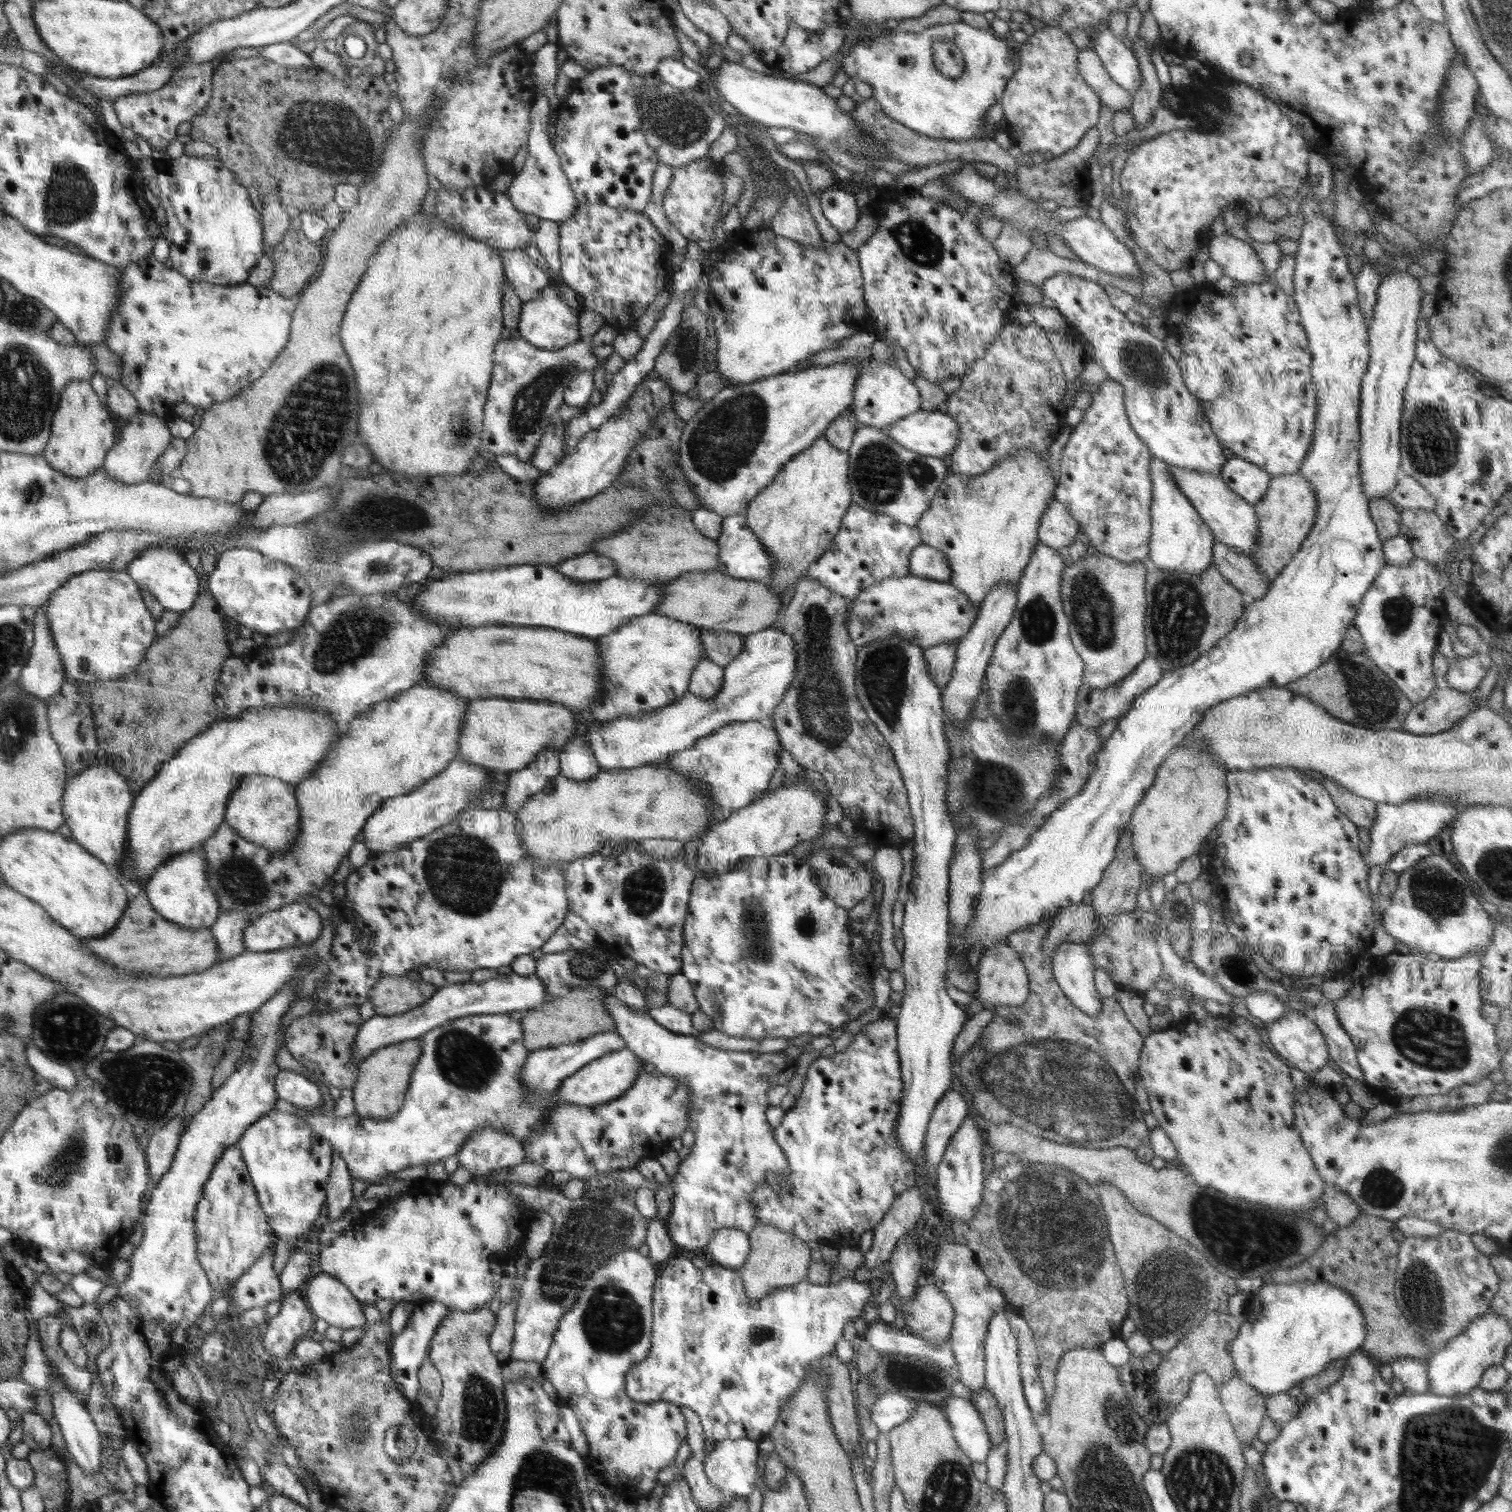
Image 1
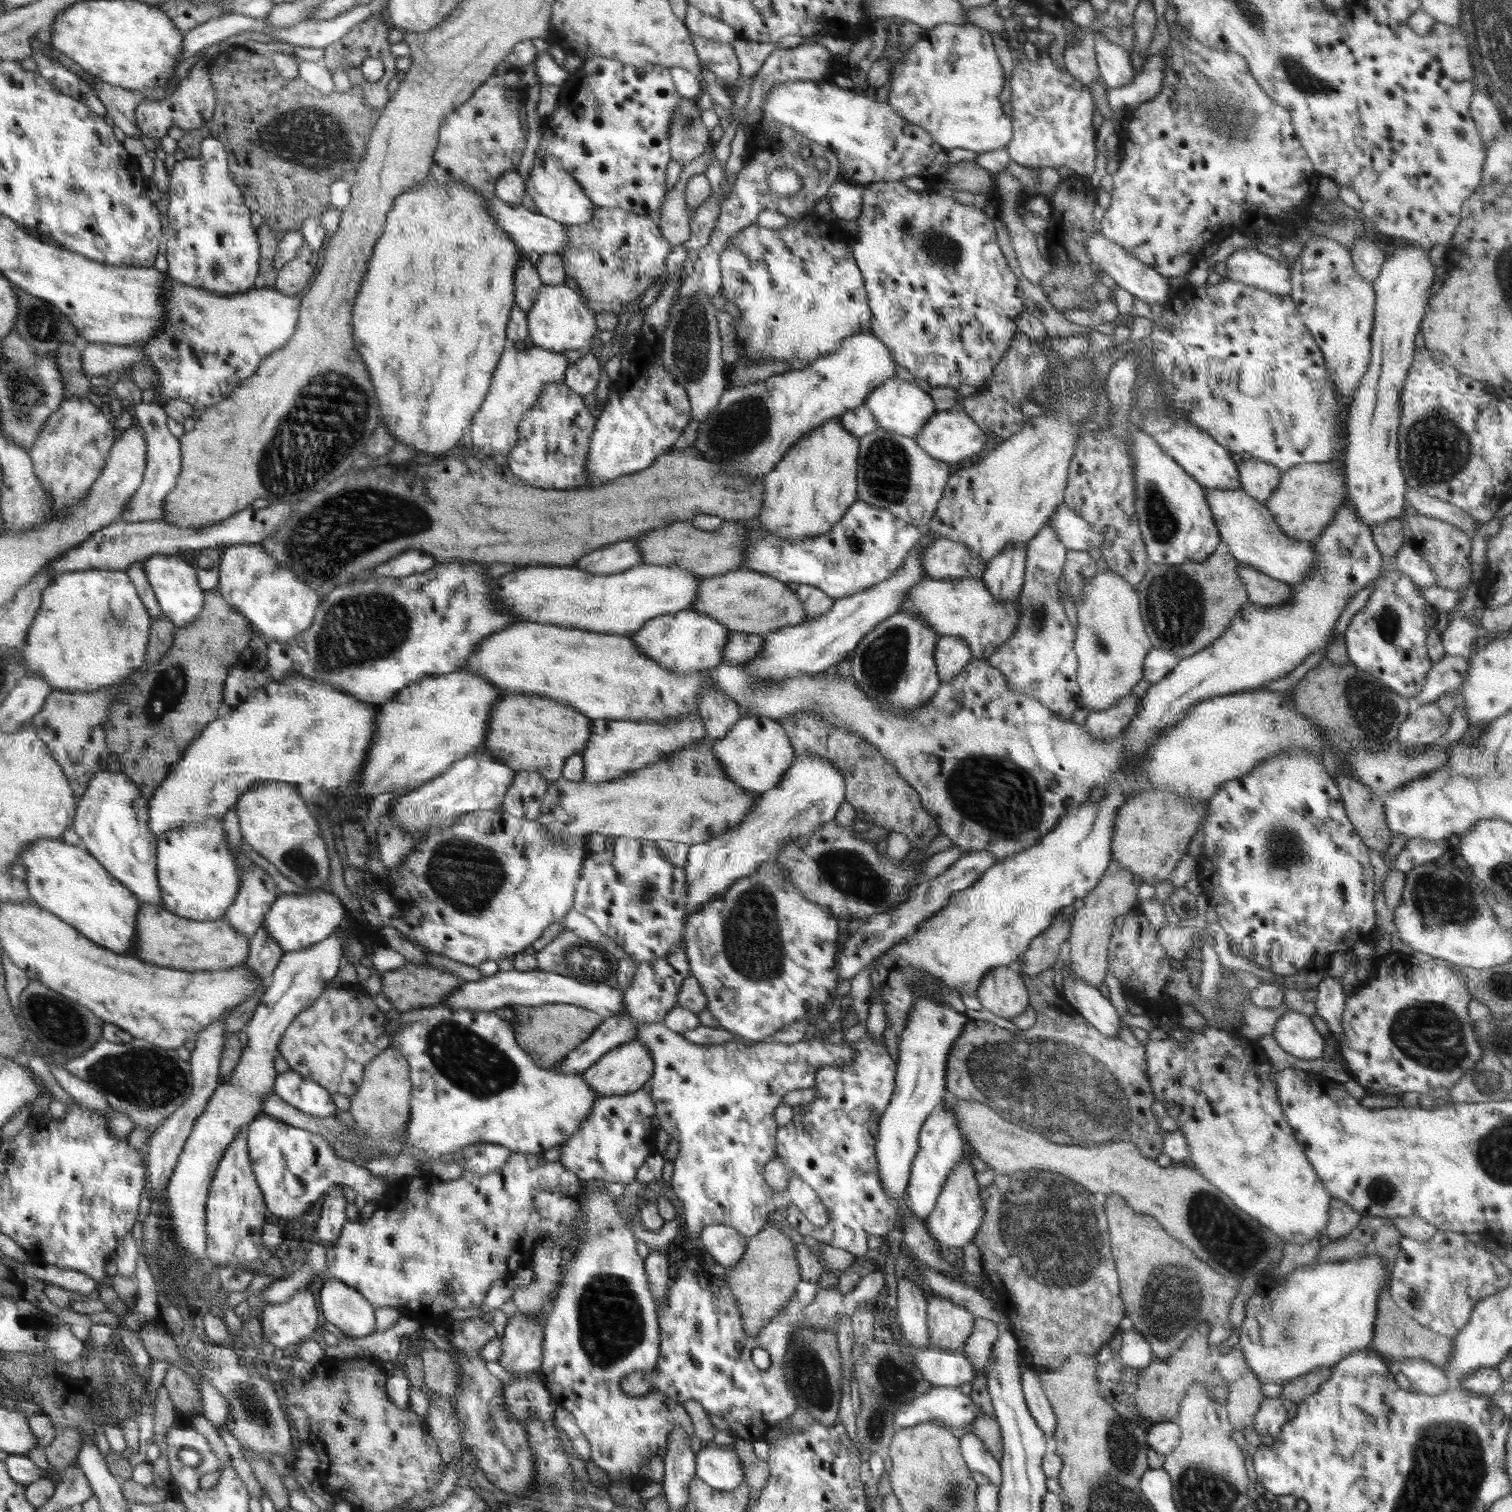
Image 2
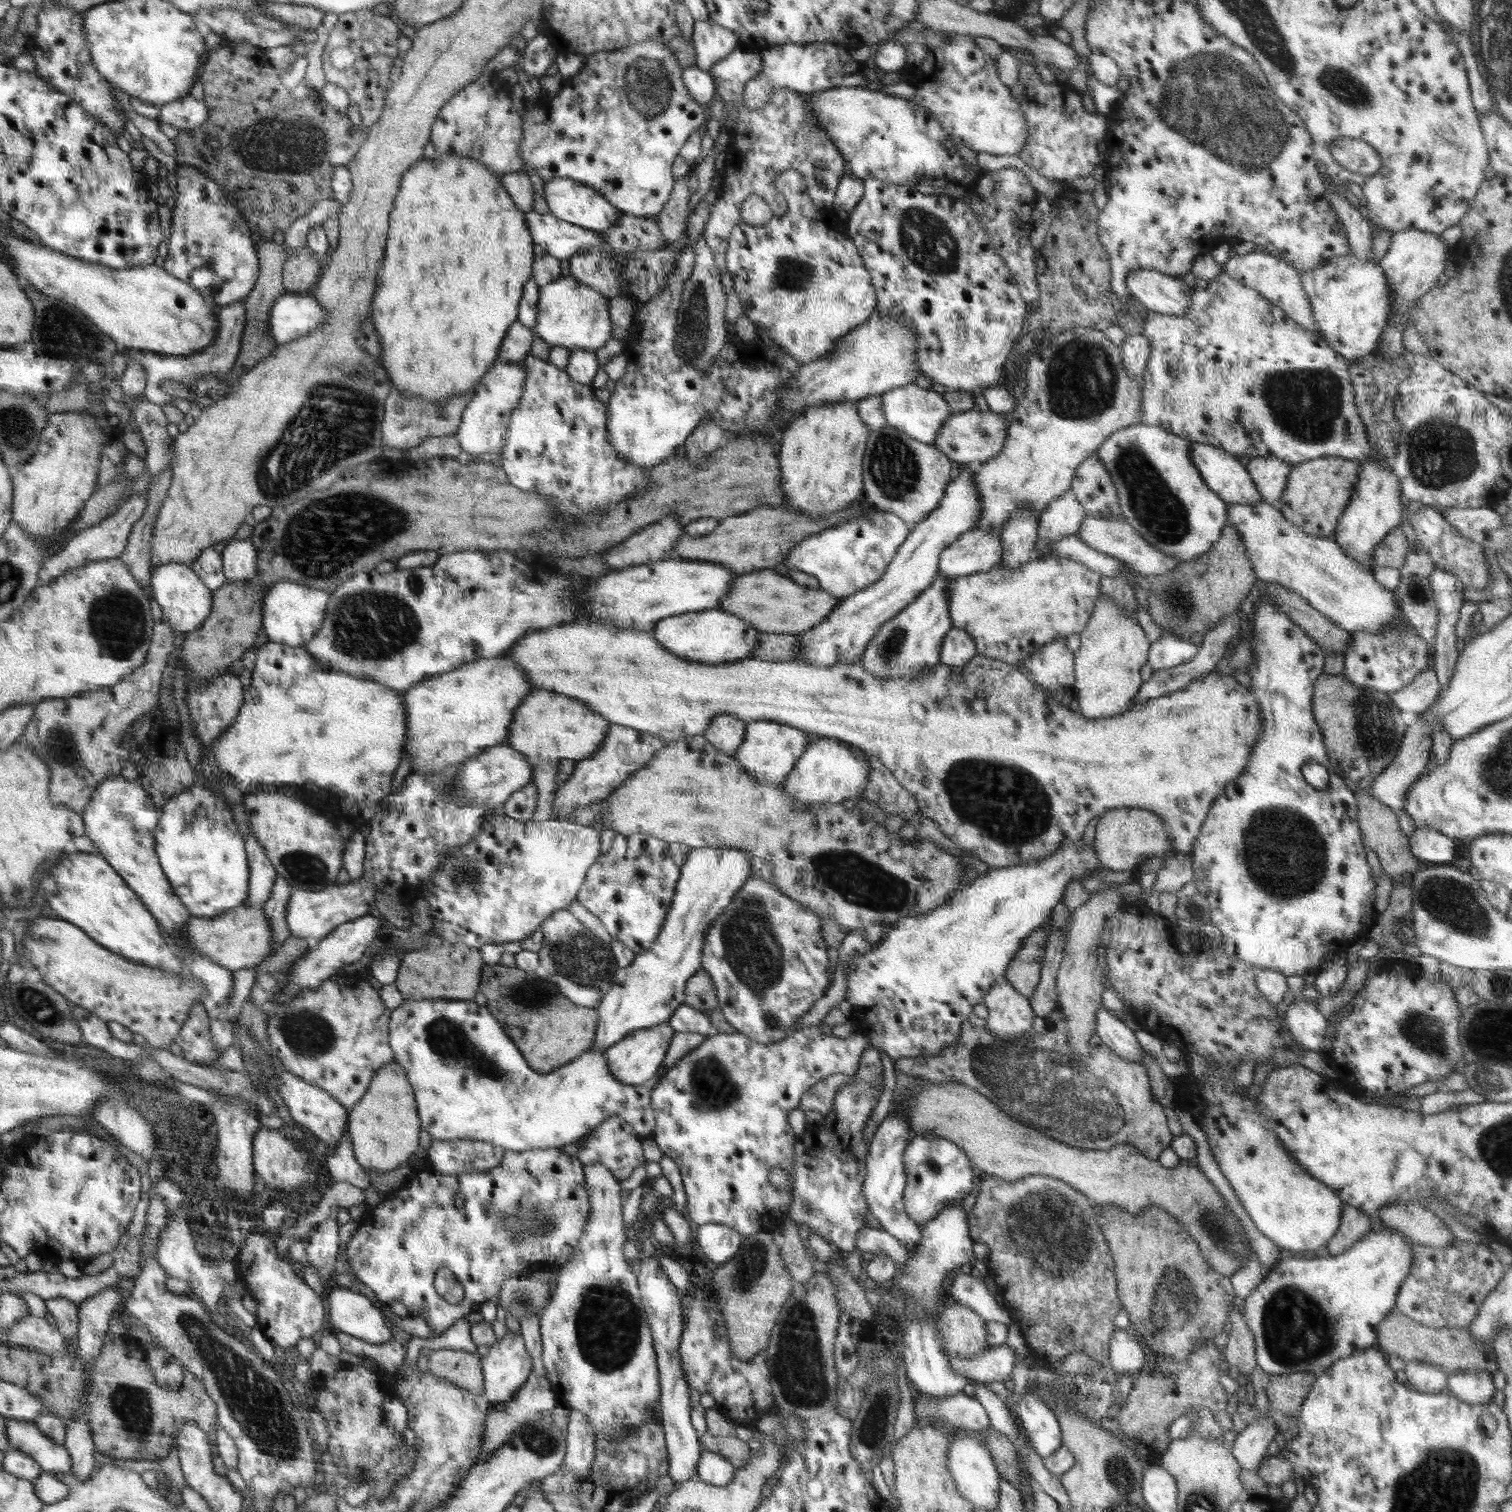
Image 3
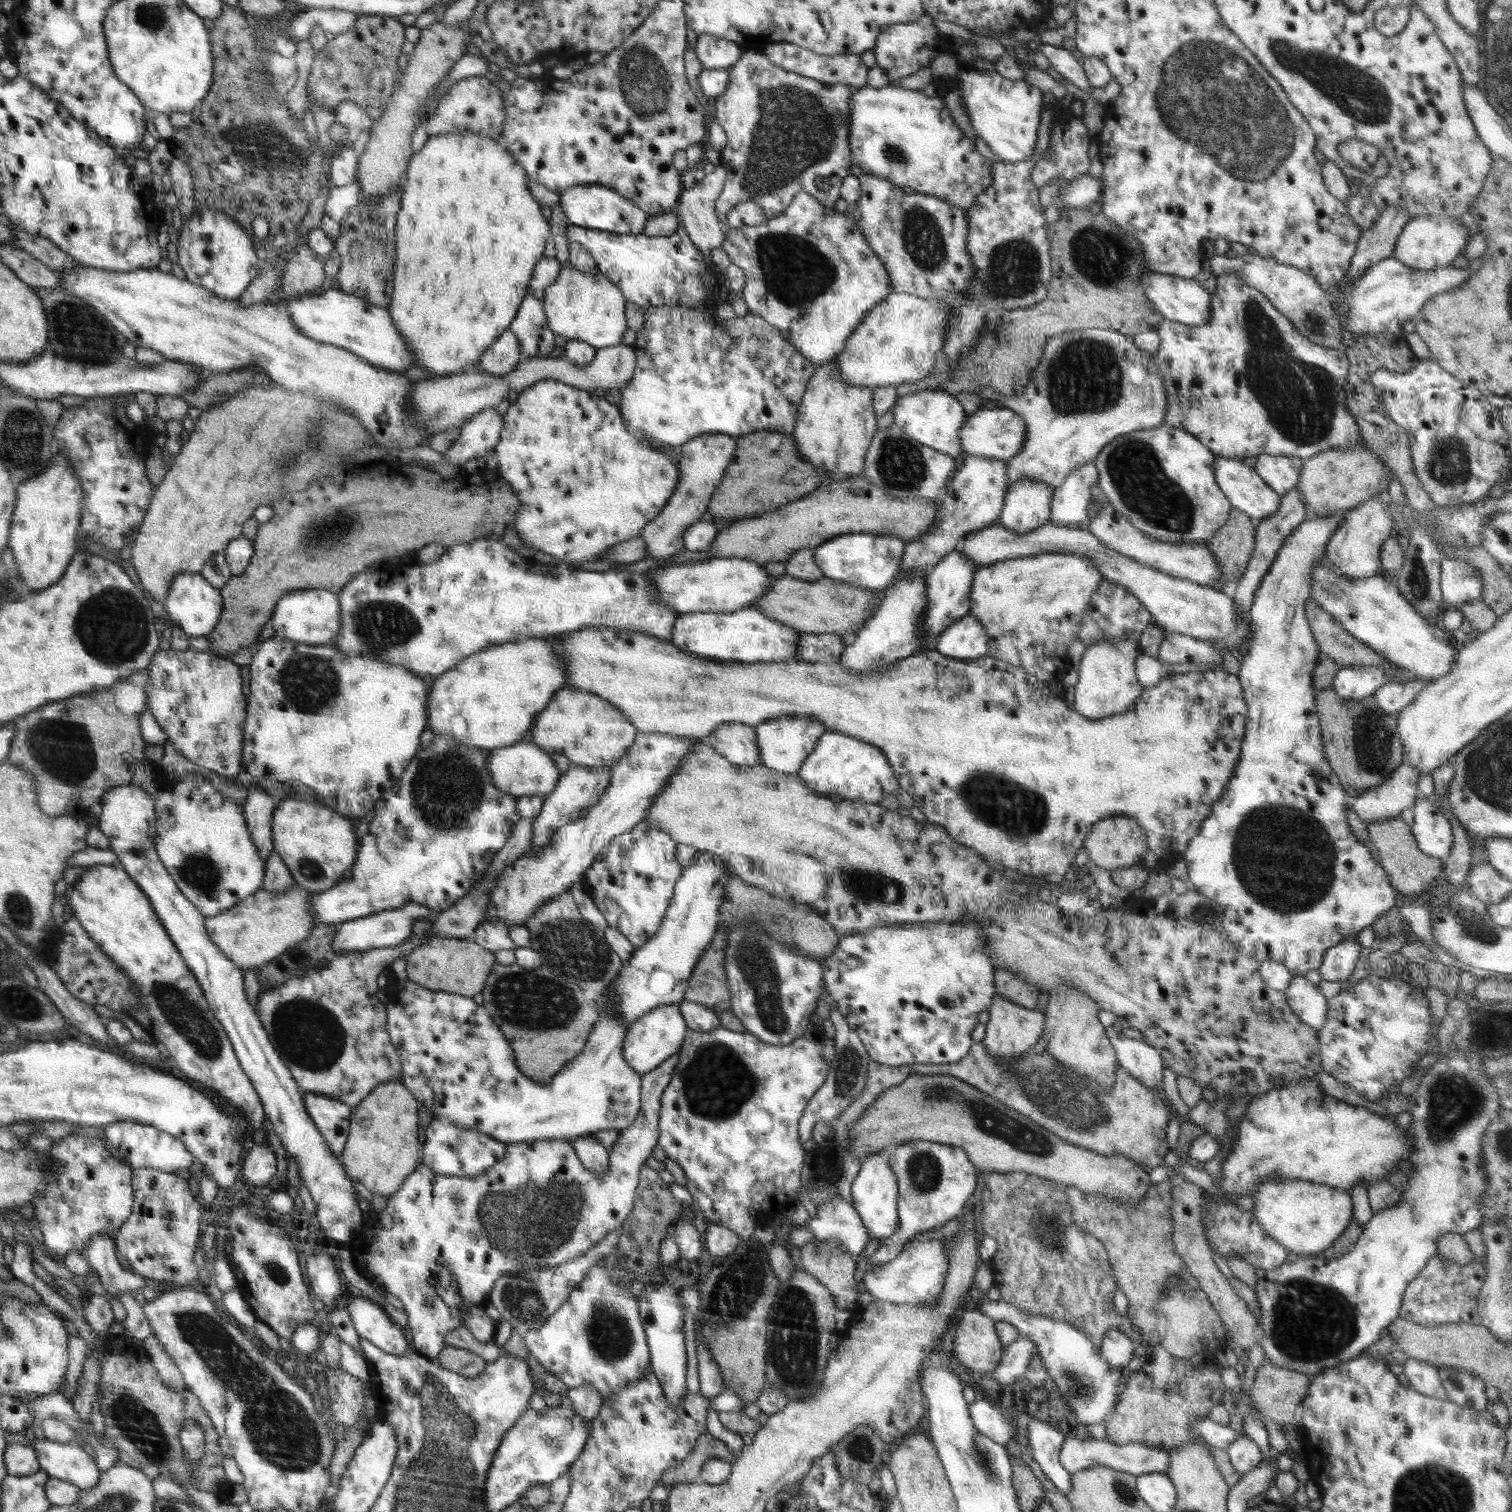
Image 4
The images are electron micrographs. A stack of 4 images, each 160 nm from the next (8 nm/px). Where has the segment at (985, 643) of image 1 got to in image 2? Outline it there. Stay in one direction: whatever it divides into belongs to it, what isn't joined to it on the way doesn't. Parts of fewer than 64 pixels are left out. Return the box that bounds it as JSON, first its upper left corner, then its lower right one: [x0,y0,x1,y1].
[982,544,1026,603]

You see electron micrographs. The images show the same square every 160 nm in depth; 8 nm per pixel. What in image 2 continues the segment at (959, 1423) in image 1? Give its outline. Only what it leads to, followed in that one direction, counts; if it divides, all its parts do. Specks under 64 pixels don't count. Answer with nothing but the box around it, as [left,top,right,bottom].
[959,1427,1001,1488]

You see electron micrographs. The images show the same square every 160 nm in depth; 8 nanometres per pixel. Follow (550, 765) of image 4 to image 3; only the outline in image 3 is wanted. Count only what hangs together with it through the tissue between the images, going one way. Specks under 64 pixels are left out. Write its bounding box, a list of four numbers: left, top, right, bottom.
[453,744,535,809]

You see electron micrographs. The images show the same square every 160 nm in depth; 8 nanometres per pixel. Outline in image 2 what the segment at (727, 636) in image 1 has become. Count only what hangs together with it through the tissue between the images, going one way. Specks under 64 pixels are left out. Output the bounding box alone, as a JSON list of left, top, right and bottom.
[722,631,766,665]

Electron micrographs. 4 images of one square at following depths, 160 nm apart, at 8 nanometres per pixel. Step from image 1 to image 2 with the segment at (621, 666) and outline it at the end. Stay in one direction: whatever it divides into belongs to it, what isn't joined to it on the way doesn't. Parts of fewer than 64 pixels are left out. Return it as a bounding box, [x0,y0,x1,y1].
[629,609,730,676]

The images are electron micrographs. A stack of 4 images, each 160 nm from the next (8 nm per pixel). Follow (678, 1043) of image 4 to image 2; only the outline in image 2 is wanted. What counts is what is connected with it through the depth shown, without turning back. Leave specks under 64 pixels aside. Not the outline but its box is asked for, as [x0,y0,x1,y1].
[585,1038,655,1096]

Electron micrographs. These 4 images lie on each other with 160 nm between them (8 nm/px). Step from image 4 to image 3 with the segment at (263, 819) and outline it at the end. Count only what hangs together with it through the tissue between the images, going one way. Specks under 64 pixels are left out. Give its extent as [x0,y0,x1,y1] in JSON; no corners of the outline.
[244,832,278,908]

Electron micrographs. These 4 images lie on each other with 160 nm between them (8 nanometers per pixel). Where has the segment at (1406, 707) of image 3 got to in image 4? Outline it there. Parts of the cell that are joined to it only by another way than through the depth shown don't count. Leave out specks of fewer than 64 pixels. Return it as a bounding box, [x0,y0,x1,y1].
[1373,678,1427,716]

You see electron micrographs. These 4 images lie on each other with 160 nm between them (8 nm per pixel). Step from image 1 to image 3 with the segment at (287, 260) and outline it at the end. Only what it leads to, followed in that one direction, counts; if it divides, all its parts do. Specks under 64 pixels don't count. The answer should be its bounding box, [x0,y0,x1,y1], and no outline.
[283,247,320,294]

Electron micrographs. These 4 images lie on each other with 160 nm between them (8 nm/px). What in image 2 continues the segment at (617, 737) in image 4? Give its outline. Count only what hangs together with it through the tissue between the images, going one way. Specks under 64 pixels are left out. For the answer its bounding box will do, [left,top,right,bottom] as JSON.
[479,694,592,787]

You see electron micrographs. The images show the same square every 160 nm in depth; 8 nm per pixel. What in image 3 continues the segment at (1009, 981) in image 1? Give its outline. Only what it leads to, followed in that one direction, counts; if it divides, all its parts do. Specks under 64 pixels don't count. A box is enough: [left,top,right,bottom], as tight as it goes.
[984,979,1036,1039]

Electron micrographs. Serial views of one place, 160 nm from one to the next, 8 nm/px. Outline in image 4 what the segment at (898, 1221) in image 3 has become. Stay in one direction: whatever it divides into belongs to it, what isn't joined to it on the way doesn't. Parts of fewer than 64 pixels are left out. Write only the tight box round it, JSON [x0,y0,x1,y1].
[851,1152,898,1240]

